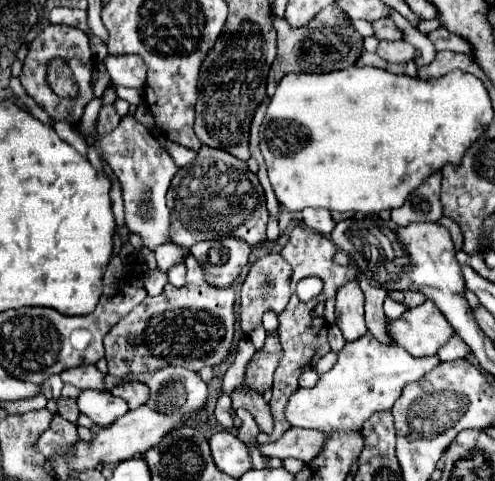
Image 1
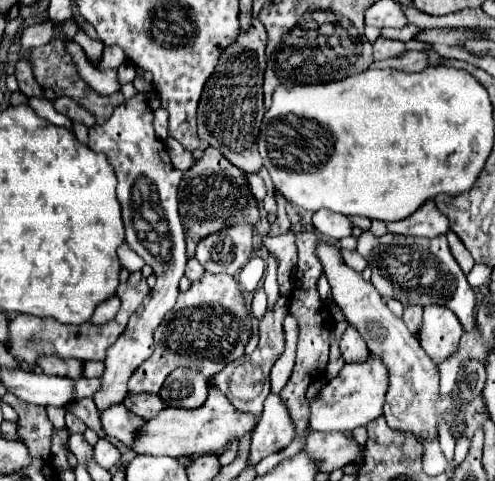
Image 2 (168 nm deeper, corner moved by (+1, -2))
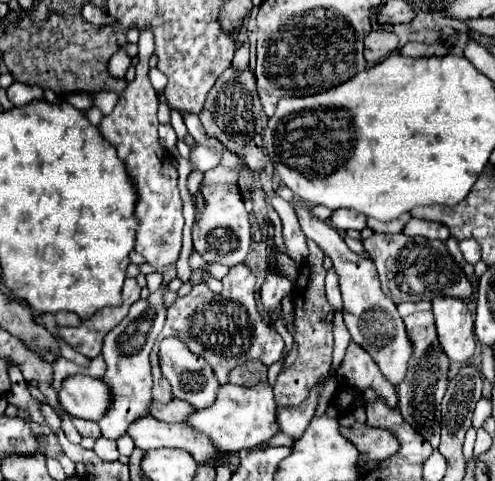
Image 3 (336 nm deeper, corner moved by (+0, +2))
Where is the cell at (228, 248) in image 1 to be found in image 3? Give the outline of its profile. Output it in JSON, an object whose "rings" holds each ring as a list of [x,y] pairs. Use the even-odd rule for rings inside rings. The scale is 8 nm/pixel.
{"rings":[[[200,185],[200,195],[204,197],[204,211],[198,213],[192,227],[194,249],[202,255],[206,263],[244,263],[252,245],[252,233],[238,185]]]}

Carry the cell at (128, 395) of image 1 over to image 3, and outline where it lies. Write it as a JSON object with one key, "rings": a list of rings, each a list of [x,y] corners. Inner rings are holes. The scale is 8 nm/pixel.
{"rings":[[[174,399],[172,403],[168,405],[160,405],[160,403],[152,403],[152,415],[160,421],[166,421],[166,423],[184,423],[196,409],[186,403],[186,401],[180,401],[180,399]]]}

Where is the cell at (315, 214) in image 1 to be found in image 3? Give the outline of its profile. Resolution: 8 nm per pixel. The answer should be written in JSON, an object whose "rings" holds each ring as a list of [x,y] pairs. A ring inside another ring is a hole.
{"rings":[[[338,209],[330,217],[330,223],[340,231],[346,231],[346,229],[362,231],[366,227],[366,215],[356,213],[356,211],[348,211],[348,209]]]}

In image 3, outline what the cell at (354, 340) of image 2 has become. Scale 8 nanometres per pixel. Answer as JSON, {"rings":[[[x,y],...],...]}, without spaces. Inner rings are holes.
{"rings":[[[356,343],[348,345],[346,357],[336,373],[336,379],[344,385],[354,385],[358,389],[372,389],[376,397],[384,399],[390,409],[398,407],[398,395],[394,385],[382,375],[370,353],[360,349],[360,345]]]}

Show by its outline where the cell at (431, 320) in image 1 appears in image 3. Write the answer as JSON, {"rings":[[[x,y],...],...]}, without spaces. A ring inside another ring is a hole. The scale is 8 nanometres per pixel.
{"rings":[[[436,297],[432,305],[436,317],[438,339],[446,355],[456,361],[468,361],[476,351],[474,317],[466,301],[456,297]]]}

